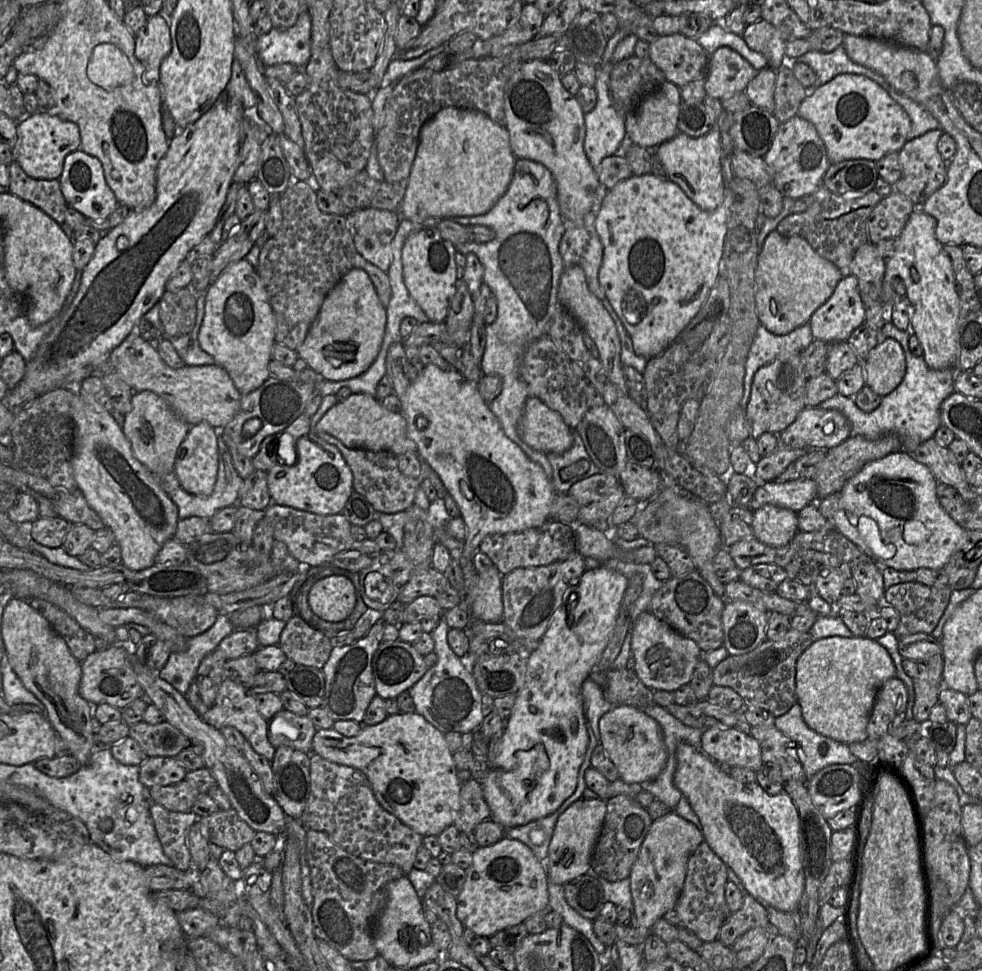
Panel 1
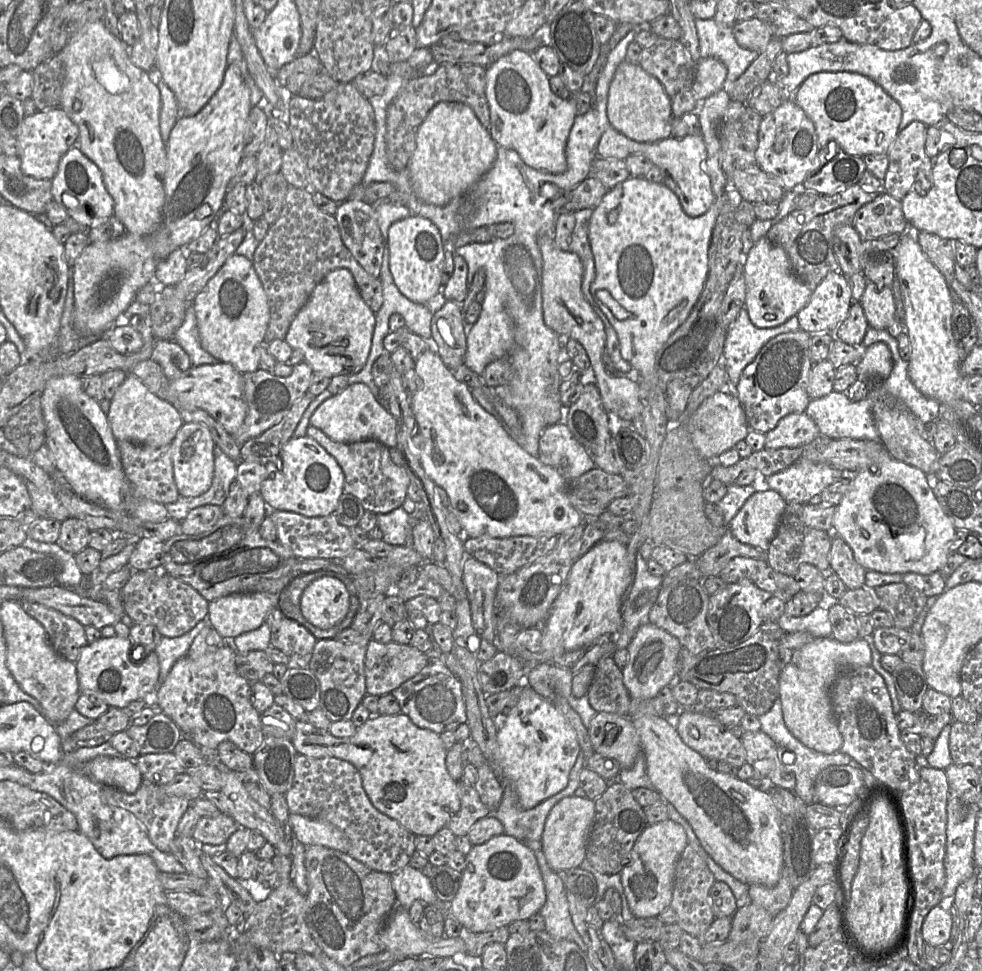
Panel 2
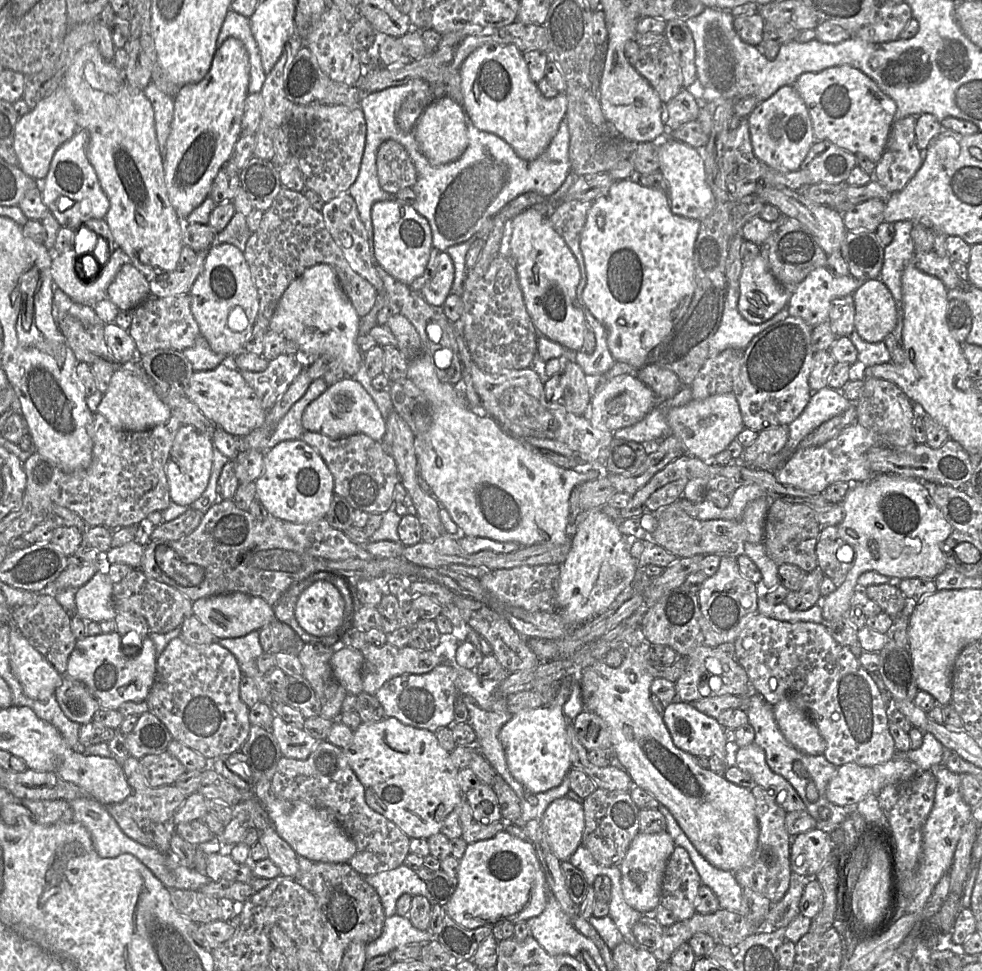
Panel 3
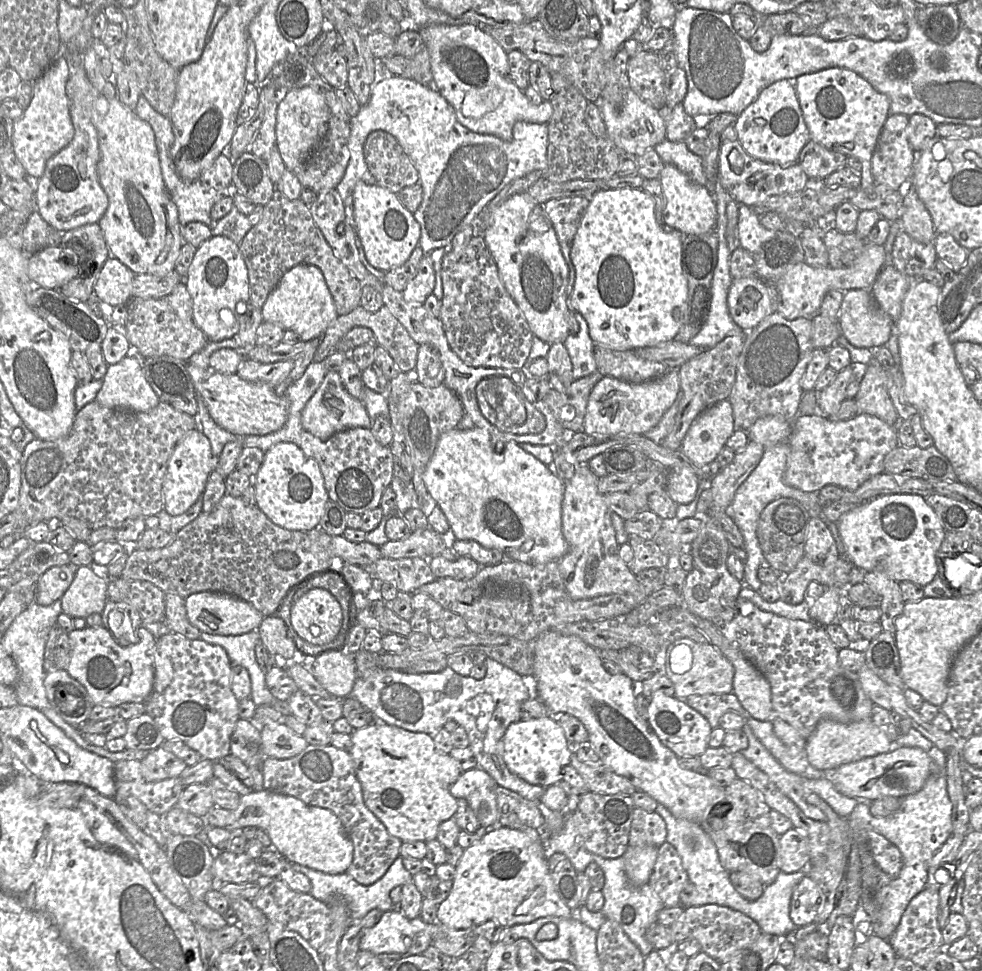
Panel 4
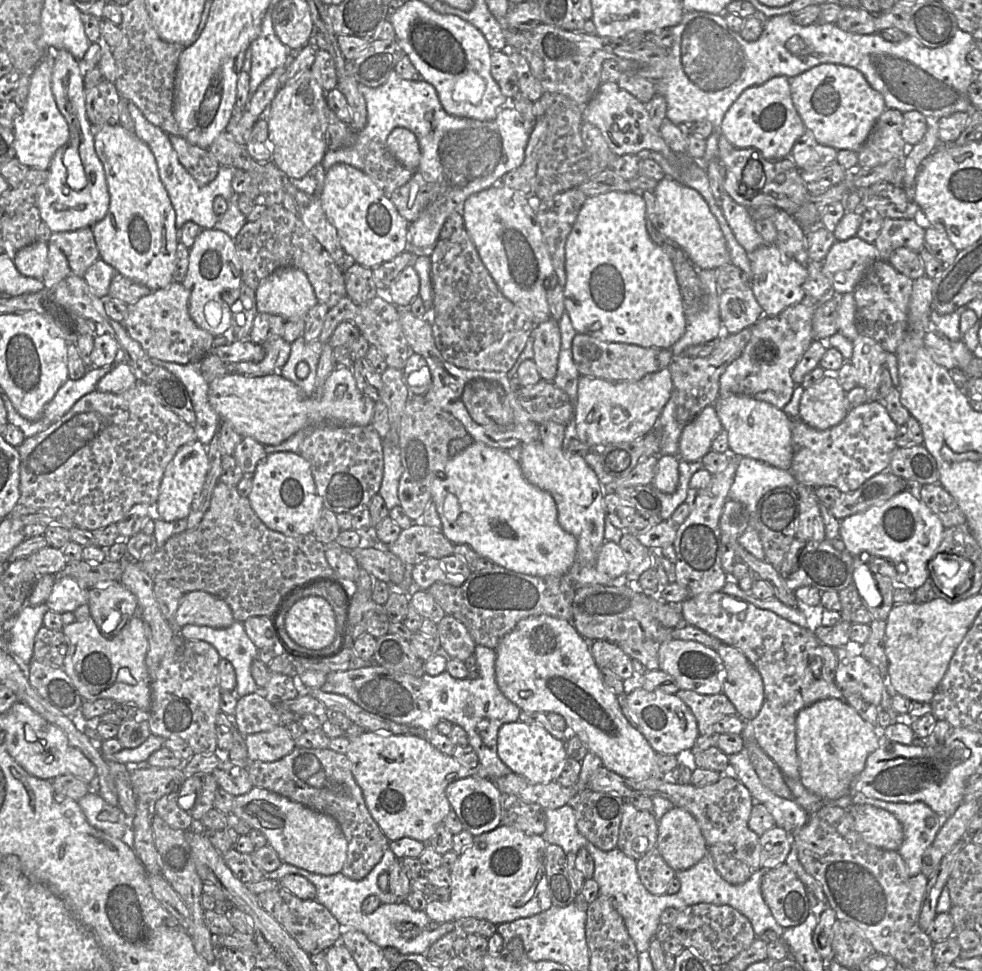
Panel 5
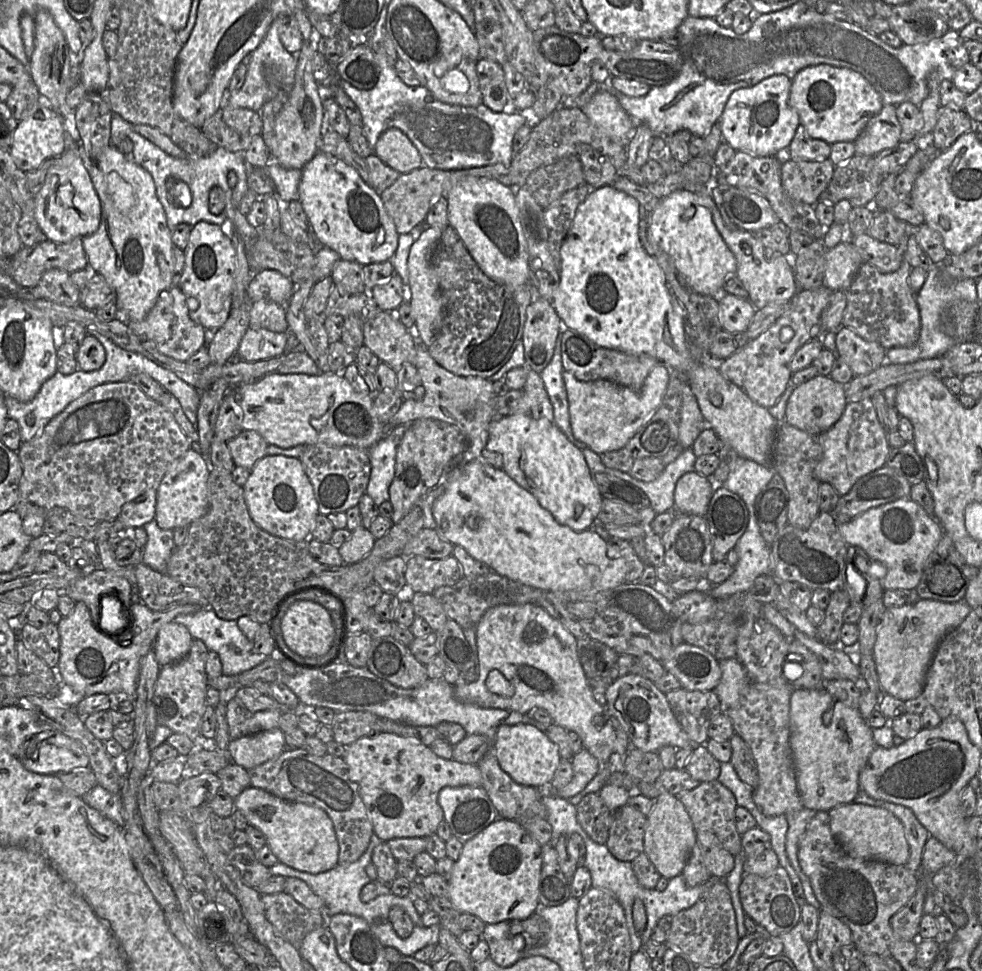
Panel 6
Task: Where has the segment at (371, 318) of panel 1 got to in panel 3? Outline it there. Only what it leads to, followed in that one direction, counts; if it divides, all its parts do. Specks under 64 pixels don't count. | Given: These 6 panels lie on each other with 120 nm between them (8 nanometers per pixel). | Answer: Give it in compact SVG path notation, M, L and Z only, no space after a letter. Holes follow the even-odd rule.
M327 264L307 268L282 294L270 319L269 329L294 341L307 356L338 361L346 377L354 377L363 362L357 344L361 317L342 291L335 271Z

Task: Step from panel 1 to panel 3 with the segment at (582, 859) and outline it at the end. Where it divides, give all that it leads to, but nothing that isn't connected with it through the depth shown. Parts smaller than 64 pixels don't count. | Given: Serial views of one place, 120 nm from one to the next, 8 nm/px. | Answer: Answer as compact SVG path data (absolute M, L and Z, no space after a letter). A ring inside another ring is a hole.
M567 796L556 799L540 821L553 853L560 861L569 861L582 844L585 828L583 804Z

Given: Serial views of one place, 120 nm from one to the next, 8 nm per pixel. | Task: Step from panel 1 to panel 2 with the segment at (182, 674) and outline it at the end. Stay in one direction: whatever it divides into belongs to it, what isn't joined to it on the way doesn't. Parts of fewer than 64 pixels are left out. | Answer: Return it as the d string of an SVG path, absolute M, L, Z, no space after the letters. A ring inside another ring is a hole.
M202 620L194 628L181 636L173 638L162 636L155 648L160 667L159 684L166 679L174 663L188 654L193 639L206 625L209 625L207 620Z

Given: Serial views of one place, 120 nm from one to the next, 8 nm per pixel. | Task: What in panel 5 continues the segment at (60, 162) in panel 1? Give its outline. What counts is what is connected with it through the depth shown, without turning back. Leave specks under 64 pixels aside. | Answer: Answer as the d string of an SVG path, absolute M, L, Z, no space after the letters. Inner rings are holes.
M46 54L30 73L30 88L24 108L13 124L15 158L29 169L48 170L56 151L69 140L68 124L59 111L51 88L53 55Z

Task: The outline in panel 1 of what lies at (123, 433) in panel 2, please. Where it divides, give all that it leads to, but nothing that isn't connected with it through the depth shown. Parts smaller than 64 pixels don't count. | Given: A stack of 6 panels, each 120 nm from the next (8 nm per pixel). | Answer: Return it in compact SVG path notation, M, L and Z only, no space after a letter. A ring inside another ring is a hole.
M151 391L134 392L132 409L124 416L122 431L131 443L135 458L153 474L174 472L175 459L190 425L159 395Z

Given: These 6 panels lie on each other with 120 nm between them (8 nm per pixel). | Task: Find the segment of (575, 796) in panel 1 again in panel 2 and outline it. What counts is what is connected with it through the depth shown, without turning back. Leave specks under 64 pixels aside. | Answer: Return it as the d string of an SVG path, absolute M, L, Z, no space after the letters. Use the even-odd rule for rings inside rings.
M580 753L570 771L566 788L531 809L524 809L519 803L518 794L511 782L505 778L501 779L504 793L494 815L503 824L504 833L519 841L541 841L551 809L564 797L574 795L580 786L579 773L585 766L584 755Z

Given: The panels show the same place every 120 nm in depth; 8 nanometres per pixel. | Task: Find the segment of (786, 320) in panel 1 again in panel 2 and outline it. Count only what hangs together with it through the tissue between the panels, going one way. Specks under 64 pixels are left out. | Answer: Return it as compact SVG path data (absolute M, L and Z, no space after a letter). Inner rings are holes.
M766 236L756 242L744 263L746 282L745 309L758 328L772 328L783 324L807 305L812 289L793 272L785 251L773 245Z

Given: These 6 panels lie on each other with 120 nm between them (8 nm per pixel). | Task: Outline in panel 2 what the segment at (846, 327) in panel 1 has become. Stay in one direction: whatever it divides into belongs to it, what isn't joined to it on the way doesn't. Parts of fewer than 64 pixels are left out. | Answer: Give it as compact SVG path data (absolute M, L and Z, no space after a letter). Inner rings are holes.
M840 271L830 272L813 290L809 302L798 313L800 329L809 333L833 333L847 318L853 302L852 289L845 275Z

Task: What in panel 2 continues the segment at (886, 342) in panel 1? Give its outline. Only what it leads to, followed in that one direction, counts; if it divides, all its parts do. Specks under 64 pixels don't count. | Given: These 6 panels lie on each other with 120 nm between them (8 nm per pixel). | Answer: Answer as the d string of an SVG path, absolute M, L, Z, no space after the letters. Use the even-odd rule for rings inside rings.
M883 342L870 345L856 363L858 377L869 382L883 381L893 369L893 358L889 347Z

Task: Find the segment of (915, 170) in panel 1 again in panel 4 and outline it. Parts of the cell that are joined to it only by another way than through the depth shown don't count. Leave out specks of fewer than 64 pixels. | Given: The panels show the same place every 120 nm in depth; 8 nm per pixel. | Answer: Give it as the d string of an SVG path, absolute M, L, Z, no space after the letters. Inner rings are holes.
M889 114L878 137L871 159L875 183L898 190L912 175L917 158L907 138L909 118Z

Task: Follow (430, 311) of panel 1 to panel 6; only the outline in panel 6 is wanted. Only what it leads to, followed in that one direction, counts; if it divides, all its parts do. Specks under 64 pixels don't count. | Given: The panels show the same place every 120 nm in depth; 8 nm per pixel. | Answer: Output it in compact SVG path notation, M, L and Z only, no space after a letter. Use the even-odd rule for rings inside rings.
M319 151L302 168L299 201L318 242L336 251L342 260L361 265L389 261L398 245L399 233L387 214L380 195L351 166Z

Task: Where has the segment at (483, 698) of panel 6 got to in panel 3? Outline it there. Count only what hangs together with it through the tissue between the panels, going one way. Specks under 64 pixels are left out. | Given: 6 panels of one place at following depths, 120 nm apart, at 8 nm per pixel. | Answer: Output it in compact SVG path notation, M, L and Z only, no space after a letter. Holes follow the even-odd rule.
M644 641L637 647L627 648L620 667L612 668L601 660L585 668L578 675L585 710L597 714L608 724L614 757L622 764L634 785L649 792L672 813L694 846L712 865L727 871L738 871L752 864L757 846L759 825L755 798L749 788L735 785L723 774L702 768L695 756L675 746L662 713L655 709L651 701L650 687L655 679L650 673L651 646Z

